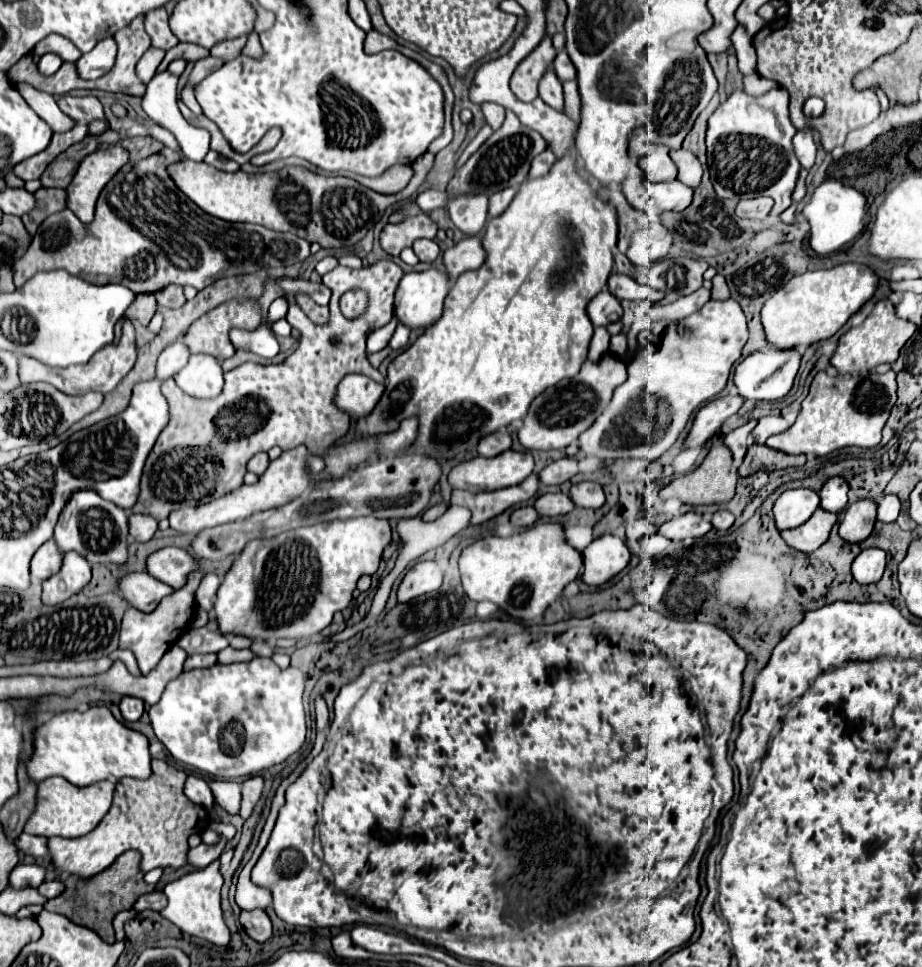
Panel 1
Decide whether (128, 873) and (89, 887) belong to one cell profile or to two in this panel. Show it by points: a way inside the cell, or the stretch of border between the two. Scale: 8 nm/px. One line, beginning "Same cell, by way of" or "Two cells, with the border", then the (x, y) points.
Same cell, by way of (109, 885)

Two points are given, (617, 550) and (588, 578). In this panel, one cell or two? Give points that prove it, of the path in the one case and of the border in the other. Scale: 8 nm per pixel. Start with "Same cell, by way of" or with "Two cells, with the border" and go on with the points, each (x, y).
Same cell, by way of (598, 564)

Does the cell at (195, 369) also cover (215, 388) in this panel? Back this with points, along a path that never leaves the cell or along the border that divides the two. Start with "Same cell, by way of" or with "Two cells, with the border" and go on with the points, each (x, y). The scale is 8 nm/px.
Same cell, by way of (207, 375)

